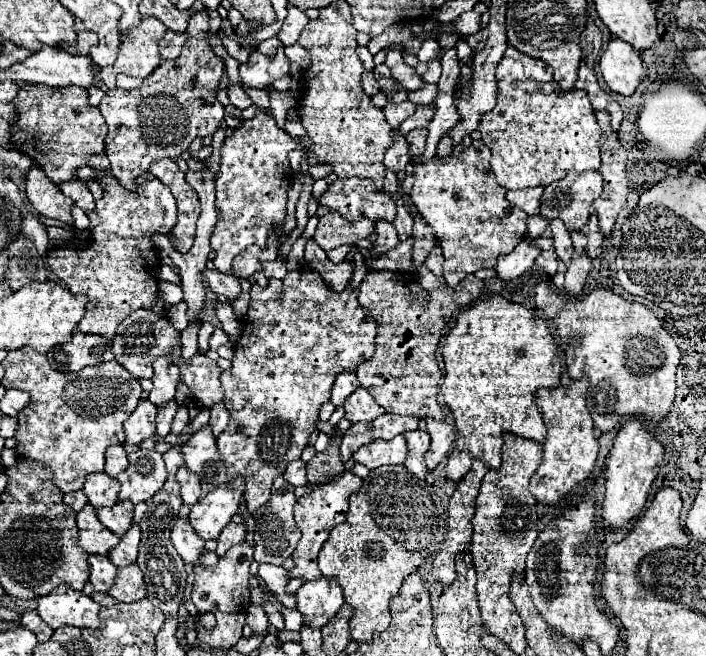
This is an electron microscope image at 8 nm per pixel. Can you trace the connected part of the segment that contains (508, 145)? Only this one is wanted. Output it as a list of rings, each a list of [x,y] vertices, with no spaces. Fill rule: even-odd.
[[[511,45],[505,51],[505,57],[497,65],[497,105],[491,113],[485,113],[483,119],[479,121],[477,131],[483,135],[483,143],[491,149],[491,167],[495,171],[497,183],[505,189],[525,189],[525,187],[537,187],[537,185],[551,185],[553,181],[559,181],[565,177],[565,171],[573,169],[577,173],[583,171],[595,171],[601,165],[599,157],[599,137],[601,129],[597,125],[593,107],[587,99],[585,91],[553,91],[553,93],[543,93],[537,87],[537,79],[543,77],[553,77],[553,69],[545,65],[541,59],[533,59],[529,55],[523,55],[521,51],[513,49]]]

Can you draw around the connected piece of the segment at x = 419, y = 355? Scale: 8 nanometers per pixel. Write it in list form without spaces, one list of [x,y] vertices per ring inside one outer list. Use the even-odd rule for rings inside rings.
[[[369,271],[359,287],[359,305],[369,309],[377,323],[375,353],[369,361],[357,367],[361,387],[369,389],[375,401],[395,415],[411,415],[419,419],[443,417],[437,403],[441,369],[437,361],[437,349],[443,337],[451,331],[457,315],[463,307],[477,301],[483,291],[483,281],[475,275],[465,277],[455,289],[437,287],[425,291],[413,275],[401,275],[393,271]]]

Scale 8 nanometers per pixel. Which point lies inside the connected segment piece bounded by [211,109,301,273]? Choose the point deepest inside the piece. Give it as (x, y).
(252, 183)

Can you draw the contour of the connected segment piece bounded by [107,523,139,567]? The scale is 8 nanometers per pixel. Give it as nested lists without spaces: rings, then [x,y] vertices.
[[[135,523],[129,533],[125,533],[119,541],[119,545],[115,549],[109,551],[109,559],[117,565],[117,567],[125,567],[135,563],[137,559],[137,547],[139,547],[139,525]]]

